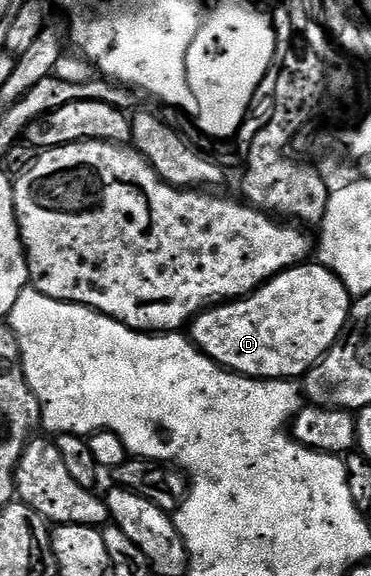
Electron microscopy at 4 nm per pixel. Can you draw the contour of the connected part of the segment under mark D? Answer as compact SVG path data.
M303 263L278 273L247 297L203 309L188 329L194 344L232 373L243 373L246 377L265 377L267 381L305 378L311 367L318 364L332 346L339 344L352 308L351 295L341 278L320 263L310 264Z

